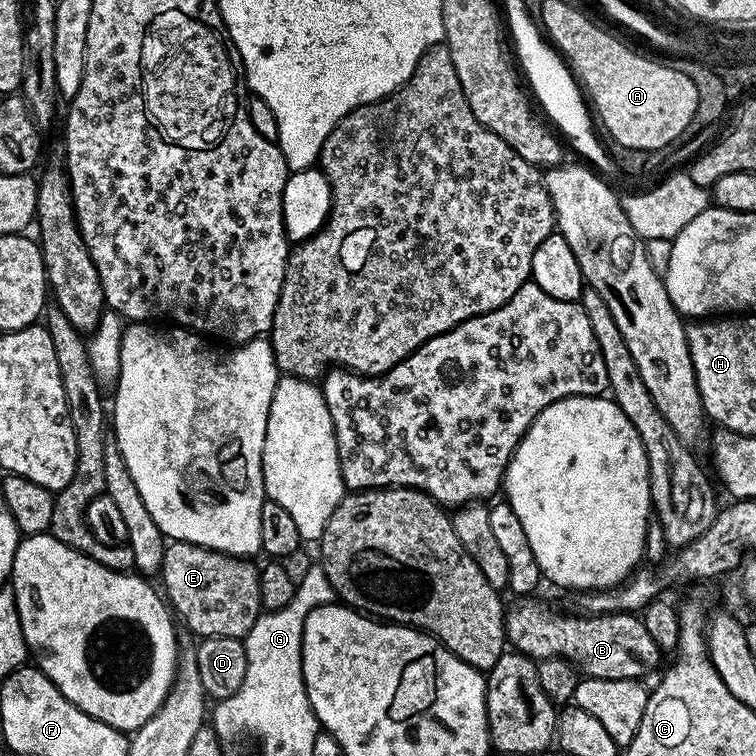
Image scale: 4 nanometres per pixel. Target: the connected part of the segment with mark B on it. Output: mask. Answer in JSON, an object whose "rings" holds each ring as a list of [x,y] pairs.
{"rings":[[[521,599],[517,608],[509,607],[506,612],[507,643],[524,656],[530,656],[537,662],[559,656],[569,664],[575,664],[584,676],[615,680],[640,680],[661,667],[660,648],[654,638],[650,638],[639,615],[615,612],[601,616],[567,616],[536,599]]]}

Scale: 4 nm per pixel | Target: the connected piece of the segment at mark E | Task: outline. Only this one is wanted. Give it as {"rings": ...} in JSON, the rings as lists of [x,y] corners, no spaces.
{"rings":[[[171,541],[164,549],[162,566],[158,573],[164,579],[163,595],[170,605],[171,611],[184,622],[187,631],[196,638],[210,636],[245,637],[254,626],[254,622],[262,615],[260,607],[260,573],[253,561],[238,556],[228,556],[225,552],[215,552],[190,542]]]}

